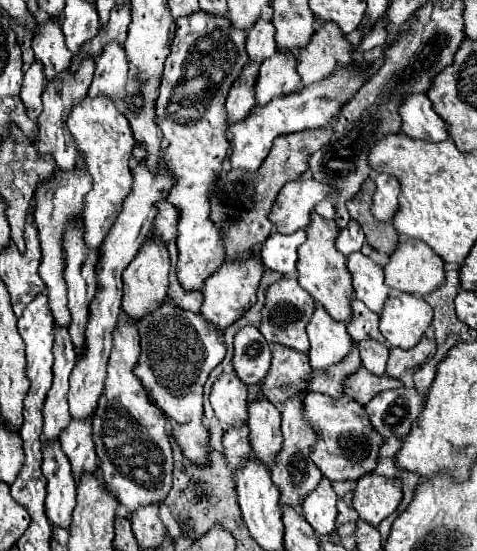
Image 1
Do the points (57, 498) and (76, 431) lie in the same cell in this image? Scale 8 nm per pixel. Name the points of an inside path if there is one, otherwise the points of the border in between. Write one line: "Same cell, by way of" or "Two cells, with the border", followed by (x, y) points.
Two cells, with the border (59, 439), (62, 449), (64, 450), (64, 453), (66, 453), (68, 459), (70, 460), (75, 480), (77, 480)

